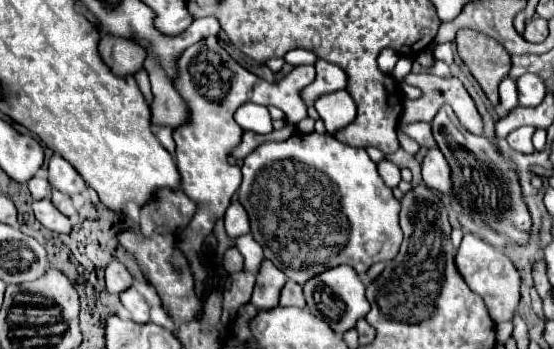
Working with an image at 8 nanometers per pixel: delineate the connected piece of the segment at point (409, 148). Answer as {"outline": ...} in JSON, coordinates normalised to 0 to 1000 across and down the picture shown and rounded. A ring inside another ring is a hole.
{"outline":[[[717,372],[717,390],[720,390],[720,413],[724,413],[724,424],[731,430],[731,436],[738,436],[738,441],[753,441],[753,430],[756,430],[756,413],[749,407],[749,401],[742,401],[735,384],[727,384],[724,372]]]}

